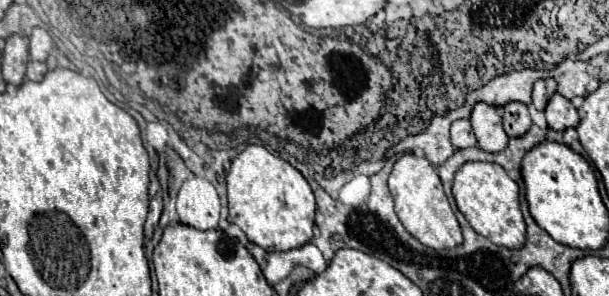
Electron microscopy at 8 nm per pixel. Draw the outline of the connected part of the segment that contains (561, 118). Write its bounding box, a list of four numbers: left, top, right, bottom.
[546,93,580,131]

